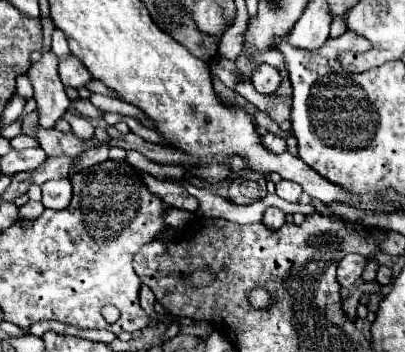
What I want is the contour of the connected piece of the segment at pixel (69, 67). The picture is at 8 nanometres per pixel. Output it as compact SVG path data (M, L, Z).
M68 54L60 58L60 80L66 86L80 88L80 86L86 86L92 80L92 76L88 74L88 70L82 66L82 62L76 56Z

